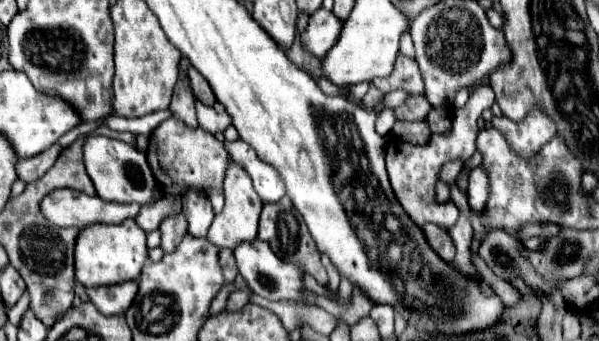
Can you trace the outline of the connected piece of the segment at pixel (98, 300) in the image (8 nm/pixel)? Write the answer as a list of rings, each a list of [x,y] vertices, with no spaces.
[[[126,281],[110,287],[94,287],[86,291],[90,295],[90,301],[104,315],[122,315],[134,301],[134,295],[138,293],[138,281]]]

